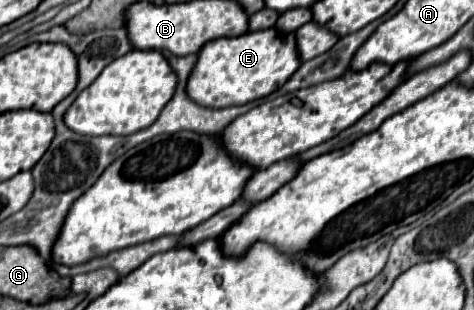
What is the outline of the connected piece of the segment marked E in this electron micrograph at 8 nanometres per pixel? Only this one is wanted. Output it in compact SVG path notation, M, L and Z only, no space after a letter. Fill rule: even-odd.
M276 28L246 32L236 38L218 38L200 50L186 90L194 102L206 108L240 106L276 92L290 80L290 74L294 74L300 64L296 36L282 34Z

